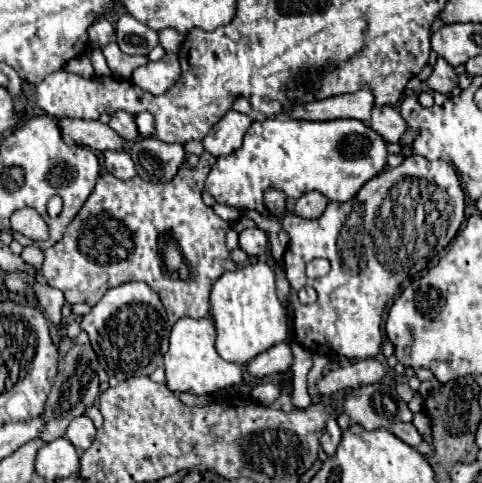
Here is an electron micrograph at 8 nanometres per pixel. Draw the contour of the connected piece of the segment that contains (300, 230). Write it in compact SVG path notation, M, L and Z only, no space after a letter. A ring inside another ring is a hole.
M410 155L402 161L402 165L378 173L368 183L364 183L364 187L350 201L332 201L324 211L324 217L316 221L286 213L282 217L282 229L288 233L290 243L284 253L284 271L292 289L290 303L294 307L294 339L302 347L320 355L344 355L348 359L376 357L382 345L382 313L386 305L398 293L400 283L410 277L412 269L416 269L416 273L426 269L428 263L454 239L462 221L464 191L460 187L458 173L446 161L428 161L420 155ZM384 197L386 219L378 221ZM316 257L330 259L332 269L326 277L310 279L306 277L306 263ZM306 285L310 285L318 295L314 305L300 305L296 297L296 293Z

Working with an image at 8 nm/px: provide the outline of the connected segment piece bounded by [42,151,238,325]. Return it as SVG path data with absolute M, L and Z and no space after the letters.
M204 151L196 169L180 167L174 179L168 183L148 183L138 175L128 181L122 181L112 173L100 175L92 195L68 225L62 241L44 251L42 277L46 283L60 289L70 305L96 305L108 289L128 281L144 281L160 297L170 325L182 317L206 317L210 313L212 285L226 271L238 269L236 263L228 259L228 249L224 245L224 235L230 229L230 223L220 219L212 207L202 203L202 187L214 163L216 157Z

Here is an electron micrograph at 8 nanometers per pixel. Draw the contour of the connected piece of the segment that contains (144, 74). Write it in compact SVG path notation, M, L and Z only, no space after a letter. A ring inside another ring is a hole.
M166 53L160 61L150 61L132 73L132 81L152 95L160 95L170 89L176 79L180 79L180 63L176 53Z

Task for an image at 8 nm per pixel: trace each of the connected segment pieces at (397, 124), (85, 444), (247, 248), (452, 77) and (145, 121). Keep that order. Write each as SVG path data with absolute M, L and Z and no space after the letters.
M384 105L384 107L372 107L372 117L370 117L370 123L368 123L384 141L388 143L398 143L400 135L406 131L406 125L404 125L404 119L400 117L400 113L390 107L390 105Z
M80 415L80 417L76 417L70 423L70 427L66 431L66 437L70 439L70 443L74 447L84 451L84 449L88 449L92 445L92 441L96 437L96 427L94 427L94 423L86 415Z
M244 229L238 239L238 247L248 255L248 257L260 257L268 251L268 237L262 229Z
M438 57L436 65L434 65L434 71L432 71L430 79L426 81L426 85L432 91L450 93L454 87L458 87L458 75L456 75L454 67L448 61L444 61L442 57Z
M140 113L136 117L136 129L142 137L150 137L154 133L154 121L152 121L152 115L150 113Z

